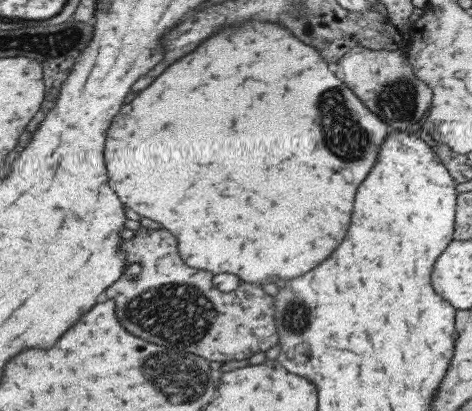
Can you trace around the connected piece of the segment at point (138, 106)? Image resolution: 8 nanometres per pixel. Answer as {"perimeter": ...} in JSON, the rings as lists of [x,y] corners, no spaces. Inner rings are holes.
{"perimeter":[[[250,21],[242,25],[242,43],[248,43],[248,41],[250,43],[284,43],[284,45],[240,45],[240,25],[226,27],[218,31],[214,37],[208,37],[204,43],[200,43],[194,49],[194,53],[188,53],[186,57],[172,63],[144,91],[140,91],[138,97],[134,97],[130,103],[120,107],[118,115],[112,119],[108,133],[106,133],[104,163],[106,163],[106,173],[108,173],[108,185],[117,197],[120,197],[120,203],[136,211],[138,215],[160,223],[162,228],[176,237],[176,243],[178,243],[176,249],[188,267],[202,269],[212,275],[232,273],[242,283],[262,285],[264,281],[266,283],[288,281],[292,277],[286,277],[286,275],[302,275],[310,271],[320,261],[324,261],[336,249],[336,245],[340,245],[340,241],[346,235],[348,221],[352,215],[356,187],[362,183],[362,179],[372,169],[376,161],[376,153],[391,127],[375,113],[370,112],[354,95],[354,92],[333,75],[332,67],[320,57],[316,49],[302,45],[286,29],[268,25],[268,23]],[[320,93],[322,93],[322,107],[324,105],[328,109],[332,107],[332,111],[328,113],[322,111],[322,119],[326,121],[330,119],[332,123],[320,123]]]}

